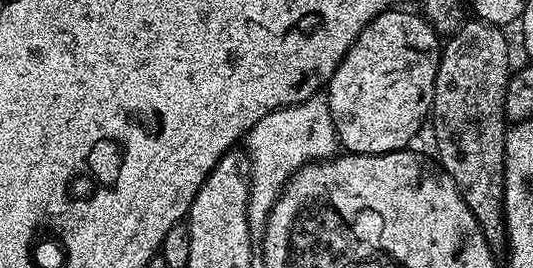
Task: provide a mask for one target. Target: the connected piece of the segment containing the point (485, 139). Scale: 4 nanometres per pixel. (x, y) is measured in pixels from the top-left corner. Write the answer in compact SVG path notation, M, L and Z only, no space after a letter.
M479 19L463 20L462 25L449 34L448 40L442 46L442 58L436 71L436 87L434 88L434 108L432 110L432 125L434 121L434 145L438 148L437 164L442 166L443 171L456 183L464 203L468 203L468 211L476 215L480 223L480 231L484 231L484 239L490 244L491 249L495 251L505 250L506 244L506 212L504 211L504 187L506 186L506 134L508 132L508 118L506 116L506 88L510 82L512 64L510 65L510 45L506 42L506 37L501 28L496 25L490 25L486 21Z

